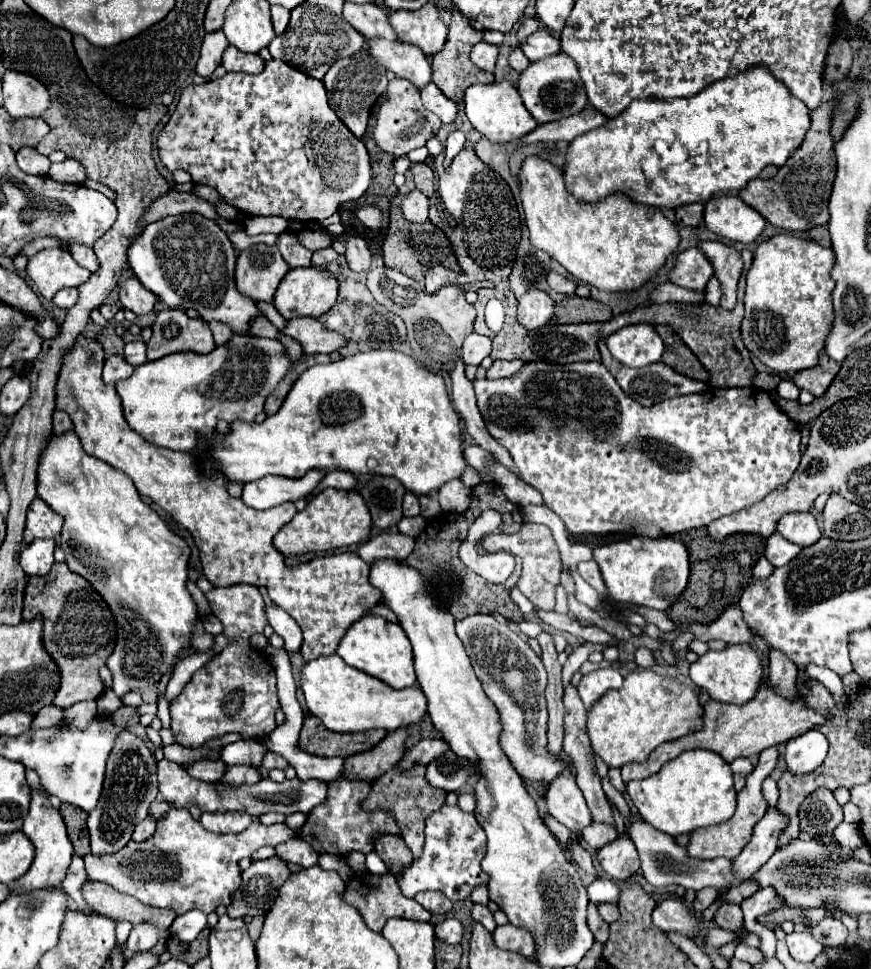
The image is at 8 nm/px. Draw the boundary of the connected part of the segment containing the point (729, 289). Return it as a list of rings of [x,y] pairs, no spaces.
[[[700,242],[698,244],[708,260],[714,266],[714,274],[720,282],[722,288],[722,298],[720,298],[720,306],[722,308],[734,308],[736,306],[736,288],[738,288],[738,280],[744,268],[742,256],[736,248],[720,244],[720,242]]]

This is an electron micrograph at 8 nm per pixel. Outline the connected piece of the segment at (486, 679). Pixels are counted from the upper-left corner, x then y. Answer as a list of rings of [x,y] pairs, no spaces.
[[[472,614],[460,622],[456,622],[456,634],[464,642],[464,648],[472,660],[474,672],[482,682],[486,696],[494,702],[496,712],[500,716],[502,732],[500,746],[504,754],[510,758],[512,766],[524,780],[534,782],[552,782],[564,766],[566,758],[554,758],[546,750],[546,670],[536,652],[508,628],[506,622],[490,614]]]

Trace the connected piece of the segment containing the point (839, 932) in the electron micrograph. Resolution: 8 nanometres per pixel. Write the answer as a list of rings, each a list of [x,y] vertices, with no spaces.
[[[838,918],[822,920],[818,926],[812,928],[812,932],[814,932],[814,938],[822,946],[840,946],[848,938],[848,930],[846,930],[846,926]]]

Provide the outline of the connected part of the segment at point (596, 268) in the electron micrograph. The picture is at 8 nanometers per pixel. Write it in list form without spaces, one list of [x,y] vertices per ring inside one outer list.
[[[530,156],[520,172],[520,196],[530,230],[530,242],[548,252],[574,278],[606,292],[632,292],[652,280],[680,244],[678,228],[656,208],[630,202],[624,194],[612,194],[598,204],[576,200],[564,186],[562,170]]]

